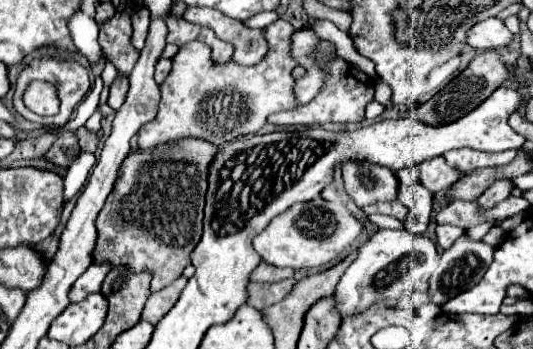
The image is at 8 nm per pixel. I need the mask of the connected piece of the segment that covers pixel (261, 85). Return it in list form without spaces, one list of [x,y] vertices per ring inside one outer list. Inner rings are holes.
[[[277,20],[265,28],[265,38],[269,42],[269,52],[267,56],[255,64],[255,66],[241,66],[235,64],[233,60],[227,64],[213,64],[211,62],[211,50],[203,42],[191,42],[179,48],[179,52],[173,56],[173,68],[165,82],[159,86],[161,88],[161,104],[159,104],[159,114],[155,120],[145,124],[139,130],[139,148],[153,148],[157,144],[171,142],[175,138],[185,138],[185,136],[195,136],[195,138],[205,138],[207,142],[215,146],[223,146],[225,142],[233,142],[239,136],[247,136],[257,132],[269,114],[281,112],[281,110],[291,110],[295,108],[295,96],[293,96],[293,76],[291,70],[297,66],[295,60],[289,56],[289,44],[291,44],[291,34],[293,26],[287,20]]]

